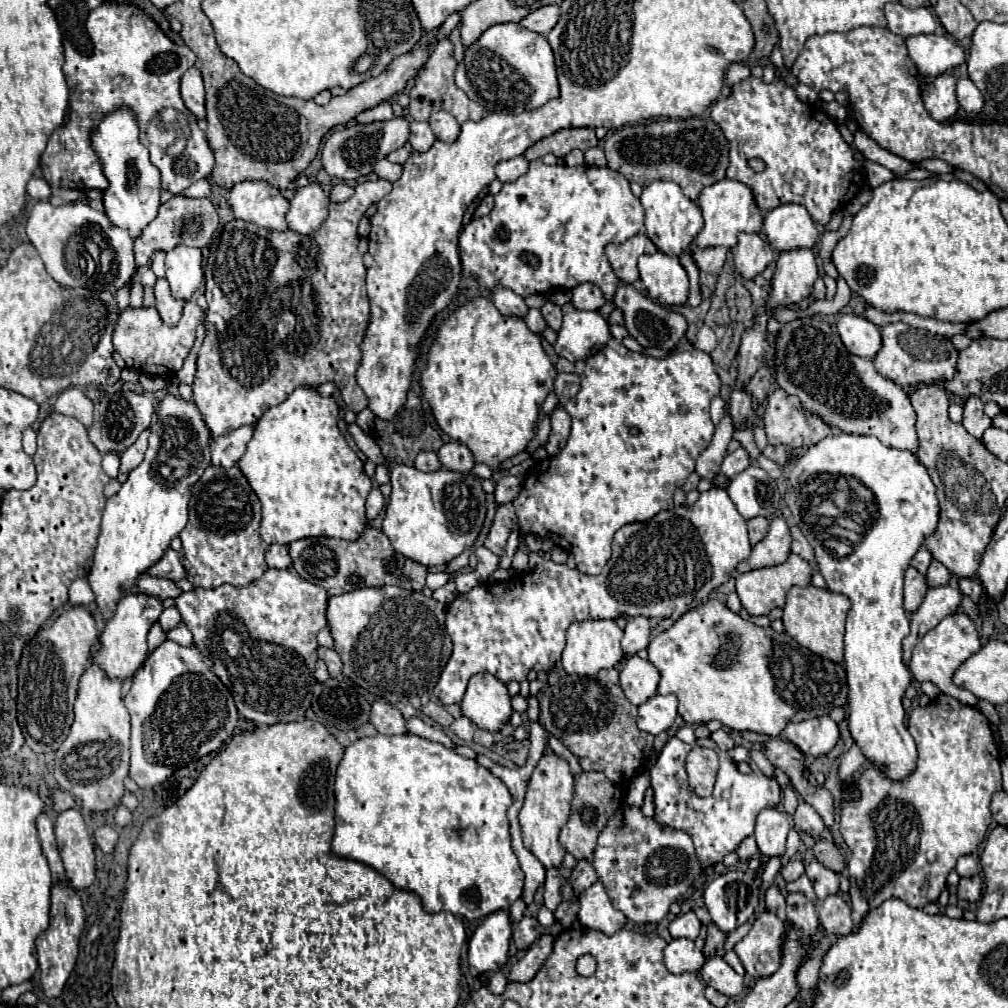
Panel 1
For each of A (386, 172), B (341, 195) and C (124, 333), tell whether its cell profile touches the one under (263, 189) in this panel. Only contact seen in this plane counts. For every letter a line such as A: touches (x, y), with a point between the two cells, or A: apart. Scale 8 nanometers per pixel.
A: apart
B: apart
C: apart

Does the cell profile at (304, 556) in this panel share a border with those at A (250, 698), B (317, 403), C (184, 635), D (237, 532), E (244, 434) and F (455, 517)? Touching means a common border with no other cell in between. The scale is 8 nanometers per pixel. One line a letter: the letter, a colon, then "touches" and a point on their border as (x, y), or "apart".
A: touches (310, 581)
B: touches (331, 537)
C: apart
D: apart
E: apart
F: touches (399, 552)

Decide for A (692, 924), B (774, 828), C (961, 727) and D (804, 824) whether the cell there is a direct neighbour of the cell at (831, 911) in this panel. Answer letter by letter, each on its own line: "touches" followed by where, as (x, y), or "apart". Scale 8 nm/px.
A: apart
B: apart
C: touches (850, 913)
D: apart

